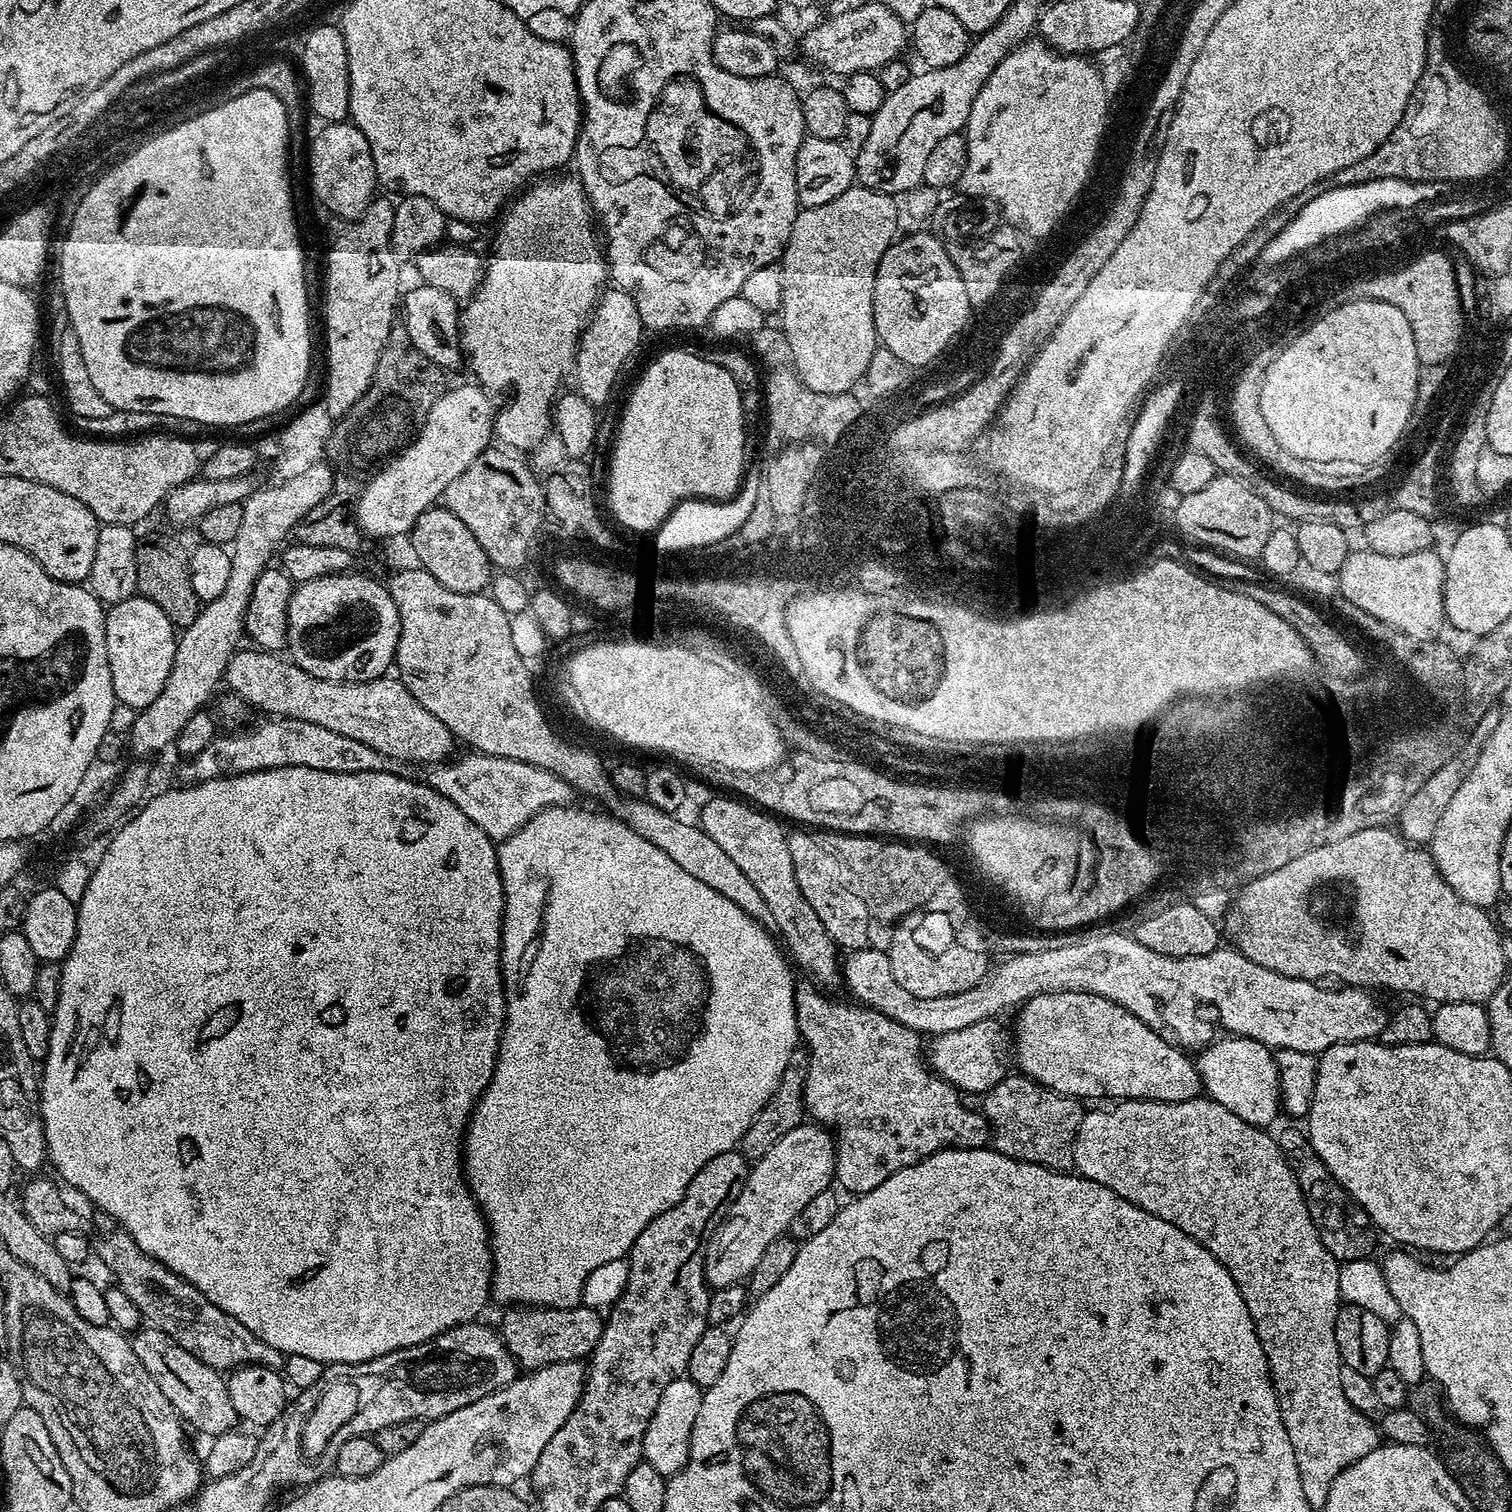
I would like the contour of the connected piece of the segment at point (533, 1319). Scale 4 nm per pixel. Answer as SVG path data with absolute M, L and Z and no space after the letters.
M512 1306L507 1309L498 1331L521 1369L545 1368L558 1362L583 1361L591 1357L598 1338L602 1338L605 1317L595 1308L533 1308Z

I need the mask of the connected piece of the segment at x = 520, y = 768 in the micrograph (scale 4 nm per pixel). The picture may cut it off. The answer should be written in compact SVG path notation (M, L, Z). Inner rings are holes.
M465 751L465 756L457 755L442 764L431 765L427 769L426 783L438 794L442 794L478 830L482 830L493 842L510 838L534 814L547 808L563 808L573 803L574 789L558 774L530 762L518 762L501 756L488 756L485 752Z

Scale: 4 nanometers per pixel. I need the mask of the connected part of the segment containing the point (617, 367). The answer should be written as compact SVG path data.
M609 287L599 297L588 323L584 326L584 333L580 335L580 346L576 351L574 365L575 391L592 405L601 406L606 403L624 363L635 354L644 335L646 329L638 314L638 306L634 306L631 298L619 288Z

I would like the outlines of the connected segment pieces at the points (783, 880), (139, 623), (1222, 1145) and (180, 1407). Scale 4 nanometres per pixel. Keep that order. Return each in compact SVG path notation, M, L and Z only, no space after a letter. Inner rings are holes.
M716 796L713 800L706 801L704 809L701 810L700 817L698 817L700 827L706 834L710 834L710 838L714 838L714 842L718 842L718 846L722 846L722 850L726 850L727 856L734 858L738 870L742 870L742 874L746 874L746 878L750 878L750 883L758 889L758 894L762 894L766 906L770 906L770 914L774 914L774 928L778 936L778 931L780 931L781 937L779 936L779 939L782 941L787 955L791 957L794 964L794 959L796 959L797 965L795 964L795 967L797 969L800 967L808 975L805 977L811 978L817 985L828 986L824 984L832 984L835 980L837 983L842 972L842 964L838 956L836 960L838 947L831 940L830 934L826 932L826 927L822 926L821 919L818 918L813 907L810 906L798 888L794 864L791 862L790 846L788 845L789 833L784 832L783 826L780 825L783 823L775 815L769 814L743 799L732 799L736 800L727 800L724 796Z
M139 594L111 605L107 609L104 625L106 658L110 662L110 674L117 701L123 707L125 704L132 708L131 710L150 706L150 702L154 702L154 698L162 694L166 678L170 678L176 654L177 629L170 622L170 618L166 618L162 606L154 606L154 602Z
M1197 1098L1186 1102L1158 1102L1157 1100L1126 1100L1121 1099L1113 1108L1096 1108L1085 1111L1080 1129L1076 1135L1076 1141L1072 1147L1072 1162L1075 1171L1079 1175L1085 1176L1087 1180L1098 1182L1114 1194L1126 1198L1131 1204L1138 1205L1142 1210L1150 1214L1162 1217L1166 1222L1178 1226L1190 1238L1197 1240L1218 1262L1230 1270L1242 1298L1246 1302L1246 1310L1250 1310L1250 1318L1256 1324L1256 1333L1262 1342L1262 1350L1268 1359L1268 1371L1272 1373L1272 1384L1276 1387L1276 1397L1280 1403L1280 1413L1282 1422L1286 1426L1286 1434L1290 1434L1290 1446L1294 1446L1294 1462L1298 1462L1298 1474L1302 1478L1302 1494L1306 1494L1306 1502L1310 1502L1313 1510L1322 1510L1326 1506L1326 1494L1338 1478L1342 1470L1346 1470L1358 1458L1366 1458L1375 1448L1381 1447L1382 1433L1375 1423L1372 1424L1359 1412L1357 1405L1346 1398L1346 1394L1340 1392L1340 1382L1338 1376L1338 1346L1334 1342L1334 1322L1338 1318L1342 1301L1338 1290L1338 1274L1340 1264L1322 1246L1320 1232L1314 1226L1314 1222L1308 1213L1308 1207L1304 1201L1302 1190L1298 1186L1296 1176L1292 1173L1292 1165L1285 1160L1277 1137L1271 1136L1271 1131L1263 1128L1256 1128L1250 1122L1242 1122L1238 1114L1230 1114L1226 1106L1214 1102L1210 1098Z
M144 1326L131 1337L134 1354L150 1370L154 1382L158 1382L158 1390L166 1394L170 1406L181 1421L193 1424L200 1432L205 1432L208 1438L215 1438L224 1432L233 1431L237 1427L238 1417L234 1410L234 1402L230 1402L230 1390L227 1379L219 1371L175 1344L160 1329Z

